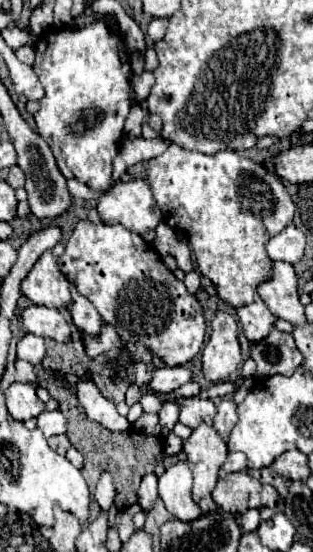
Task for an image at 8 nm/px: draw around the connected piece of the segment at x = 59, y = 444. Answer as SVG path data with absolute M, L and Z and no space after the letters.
M58 434L58 436L48 438L48 444L50 444L50 448L52 448L54 452L58 452L58 454L62 454L62 456L64 456L64 454L68 452L68 448L72 446L66 434Z

